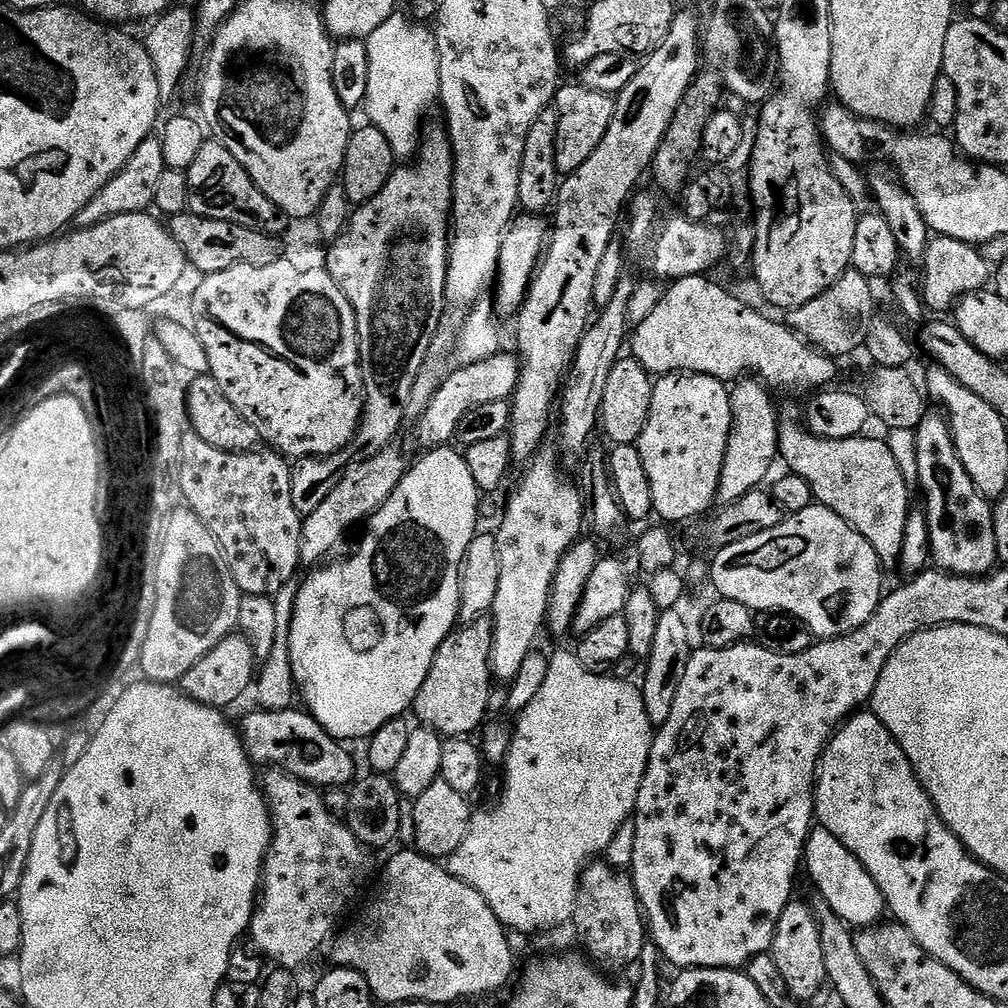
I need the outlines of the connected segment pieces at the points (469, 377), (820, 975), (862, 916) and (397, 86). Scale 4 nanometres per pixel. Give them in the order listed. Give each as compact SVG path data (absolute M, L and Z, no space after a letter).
M501 350L496 355L473 364L461 363L460 368L453 367L445 375L428 408L423 416L419 417L420 429L416 432L416 444L420 450L447 445L456 435L458 422L462 422L462 418L466 418L466 414L474 410L474 406L483 406L486 402L499 400L511 401L512 395L516 393L518 360L511 351L509 352Z
M799 898L793 899L786 906L786 910L782 910L776 923L770 955L778 966L778 974L782 974L789 997L793 1001L814 999L823 990L824 984L826 988L829 983L826 958L822 958L822 934L818 934L816 916L811 907L807 903L803 904Z
M816 826L808 834L808 840L804 843L803 863L808 868L808 876L816 883L819 899L826 901L830 910L838 914L838 918L853 929L859 930L869 927L873 924L881 923L885 915L886 905L882 890L870 878L870 874L854 858L854 854L847 848L844 843L830 830Z
M394 14L383 28L374 30L367 38L370 58L370 86L366 86L366 113L371 127L376 128L390 142L393 157L400 162L408 162L417 155L422 143L422 125L428 107L437 103L440 94L440 59L436 45L435 31L427 23Z

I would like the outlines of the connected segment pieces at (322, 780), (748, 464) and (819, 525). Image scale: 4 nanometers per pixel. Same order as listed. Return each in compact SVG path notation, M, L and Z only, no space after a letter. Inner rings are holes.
M291 707L277 712L255 710L242 724L242 739L248 758L253 762L261 760L272 764L279 771L304 780L317 790L344 788L357 779L356 764L347 752L345 745L334 737L314 719L311 712Z
M740 378L731 385L728 397L732 411L730 438L726 442L726 458L722 462L722 478L718 482L716 504L723 506L738 502L746 494L761 487L769 479L772 463L777 463L780 443L781 417L776 416L773 393L759 379Z
M813 503L801 512L791 513L774 530L742 538L730 546L719 549L710 564L710 580L725 600L742 602L756 612L788 612L797 616L812 631L813 637L831 638L845 636L858 630L874 614L880 604L880 572L882 565L874 546L851 528L829 508Z

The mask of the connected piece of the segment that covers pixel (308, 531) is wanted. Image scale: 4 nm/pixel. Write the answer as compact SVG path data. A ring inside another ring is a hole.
M396 446L383 448L374 458L363 460L360 464L353 464L345 472L343 478L330 490L330 498L325 498L322 506L311 514L303 517L304 529L302 530L302 542L300 543L300 558L305 565L316 566L327 552L332 552L340 544L340 539L351 530L355 524L367 521L380 507L394 494L394 490L402 482L402 478L408 472L409 461L404 461L402 453Z

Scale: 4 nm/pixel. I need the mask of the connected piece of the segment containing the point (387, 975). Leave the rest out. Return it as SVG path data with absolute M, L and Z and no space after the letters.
M415 850L396 852L389 858L372 901L365 906L364 913L346 928L331 941L331 963L338 968L358 970L358 974L370 982L370 990L379 1003L381 1000L384 1004L403 1006L411 1000L421 1000L426 1006L452 1004L455 1000L488 996L512 980L509 933L483 900L482 894L452 876L443 863L421 856Z

